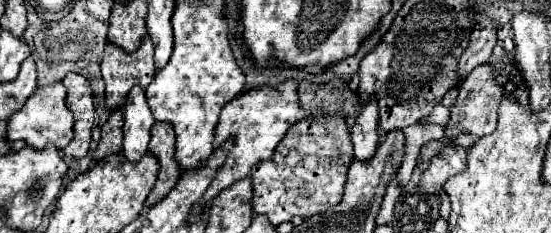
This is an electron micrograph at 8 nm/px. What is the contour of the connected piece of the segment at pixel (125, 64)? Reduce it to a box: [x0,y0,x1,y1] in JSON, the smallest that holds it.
[101,39,155,111]

